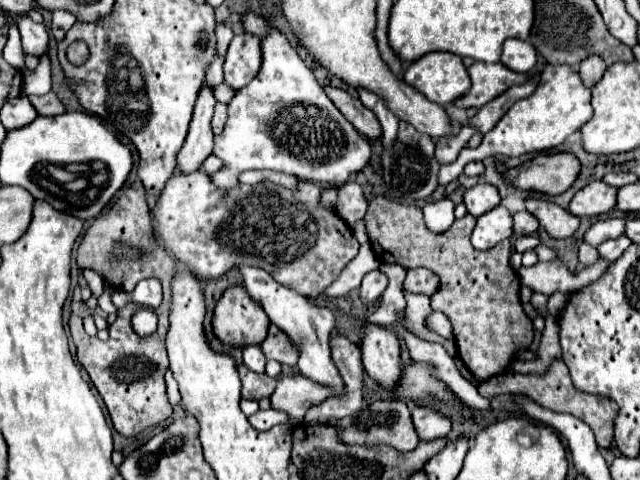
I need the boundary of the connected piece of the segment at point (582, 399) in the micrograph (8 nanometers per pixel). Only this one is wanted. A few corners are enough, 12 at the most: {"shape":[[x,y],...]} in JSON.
{"shape":[[562,360],[544,376],[500,374],[478,386],[484,398],[514,392],[584,420],[610,448],[618,406],[578,392]]}

